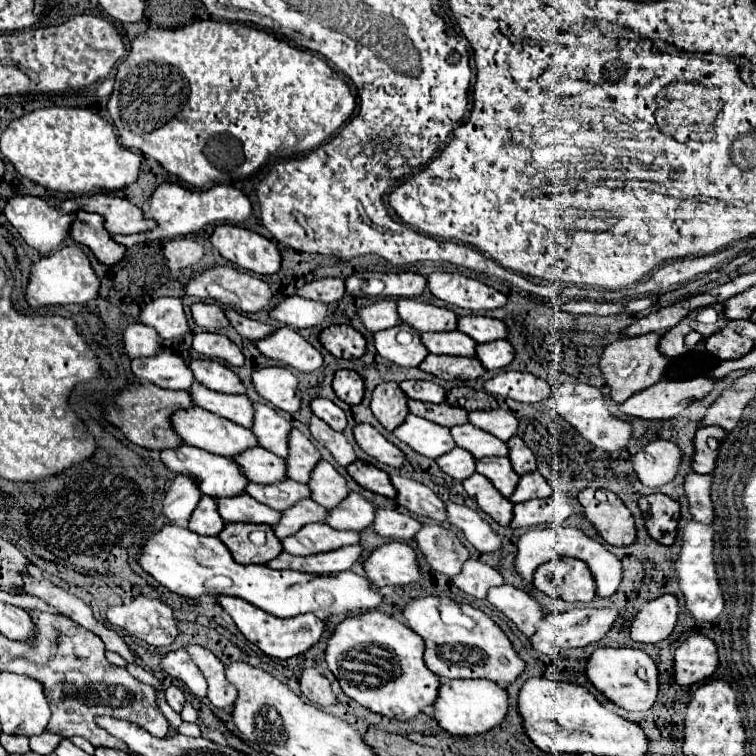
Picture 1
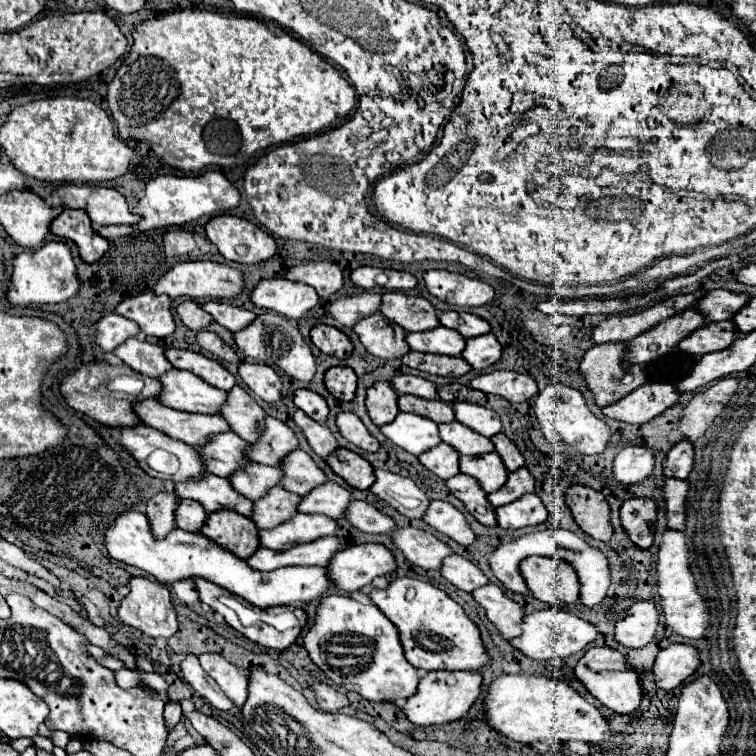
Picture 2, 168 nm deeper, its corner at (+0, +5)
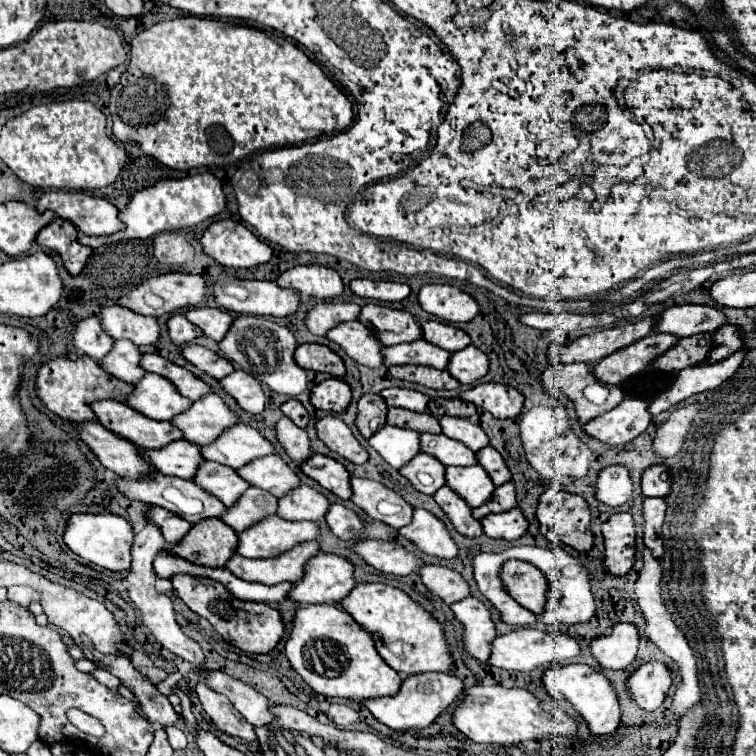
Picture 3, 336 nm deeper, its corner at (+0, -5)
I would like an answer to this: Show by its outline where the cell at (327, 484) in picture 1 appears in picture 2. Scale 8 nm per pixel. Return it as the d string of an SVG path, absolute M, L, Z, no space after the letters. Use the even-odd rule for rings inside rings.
M297 449L293 451L287 459L285 465L281 467L285 473L285 481L281 483L287 491L293 491L297 495L311 493L315 487L327 483L325 473L319 469L319 465L311 459L309 453Z

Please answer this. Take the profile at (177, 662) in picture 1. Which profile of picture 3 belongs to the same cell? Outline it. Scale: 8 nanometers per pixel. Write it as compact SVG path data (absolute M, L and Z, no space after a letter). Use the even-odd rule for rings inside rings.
M199 683L195 693L197 693L205 713L211 717L211 723L219 731L223 731L231 737L239 737L243 741L257 741L255 727L251 723L245 723L245 719L241 719L241 715L237 715L237 711L229 703L229 699L225 699L221 693L209 689L205 683Z

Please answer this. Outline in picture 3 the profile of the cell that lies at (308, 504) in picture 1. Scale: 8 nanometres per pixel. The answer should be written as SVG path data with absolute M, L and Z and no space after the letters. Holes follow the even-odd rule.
M249 487L219 519L225 525L229 525L235 533L241 533L253 523L275 513L277 513L277 499L269 495L269 491Z

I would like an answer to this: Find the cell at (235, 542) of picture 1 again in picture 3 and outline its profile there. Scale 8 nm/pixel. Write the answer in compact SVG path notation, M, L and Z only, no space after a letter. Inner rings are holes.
M217 517L203 519L195 523L189 533L171 549L171 555L181 555L183 559L205 565L205 567L223 567L237 547L237 533L231 527L225 527Z

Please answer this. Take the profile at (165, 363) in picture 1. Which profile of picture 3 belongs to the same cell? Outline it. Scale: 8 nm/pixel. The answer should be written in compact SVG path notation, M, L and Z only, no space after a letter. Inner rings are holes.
M115 341L113 349L99 361L99 365L115 379L133 383L145 375L145 371L137 367L139 359L141 359L141 353L137 347L133 347L133 343Z

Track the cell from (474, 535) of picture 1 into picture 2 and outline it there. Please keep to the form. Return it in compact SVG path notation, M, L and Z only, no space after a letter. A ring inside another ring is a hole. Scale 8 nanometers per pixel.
M431 501L425 517L423 517L433 529L445 533L459 545L473 545L477 541L477 535L473 533L471 525L467 523L465 515L453 507L447 501Z

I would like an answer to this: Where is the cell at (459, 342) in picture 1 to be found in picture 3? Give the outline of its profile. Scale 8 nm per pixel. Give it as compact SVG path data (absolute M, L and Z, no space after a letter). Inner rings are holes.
M425 339L403 343L403 345L391 345L381 349L383 365L425 365L435 369L445 369L449 363L447 351L441 351L441 347L433 347L431 343L425 343Z

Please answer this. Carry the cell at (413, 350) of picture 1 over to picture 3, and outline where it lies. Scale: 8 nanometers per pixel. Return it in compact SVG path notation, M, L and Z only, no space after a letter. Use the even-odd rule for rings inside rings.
M357 321L341 323L327 331L329 341L337 343L353 361L367 367L381 367L381 345L373 339L373 333L367 327L361 327Z

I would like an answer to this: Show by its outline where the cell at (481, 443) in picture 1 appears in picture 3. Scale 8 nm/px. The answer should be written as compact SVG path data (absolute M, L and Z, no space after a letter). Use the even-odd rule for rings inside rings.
M421 433L421 451L435 457L443 465L473 465L477 463L475 453L469 451L463 443L457 443L455 439L449 439L445 435L431 435Z

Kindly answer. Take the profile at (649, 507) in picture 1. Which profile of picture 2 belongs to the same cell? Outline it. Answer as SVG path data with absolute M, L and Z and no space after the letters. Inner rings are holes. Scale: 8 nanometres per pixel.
M631 497L621 507L621 523L637 547L653 545L651 523L657 519L657 503L645 497Z

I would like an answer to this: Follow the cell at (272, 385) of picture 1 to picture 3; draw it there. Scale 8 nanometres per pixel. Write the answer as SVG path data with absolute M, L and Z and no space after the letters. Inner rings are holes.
M239 369L239 371L233 371L231 375L227 375L225 379L221 379L219 383L225 389L225 393L229 393L243 411L253 413L253 415L263 411L265 395L261 391L259 381L253 375Z

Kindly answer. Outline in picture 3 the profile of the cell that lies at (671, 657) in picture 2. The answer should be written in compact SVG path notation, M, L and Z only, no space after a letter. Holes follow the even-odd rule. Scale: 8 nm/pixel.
M661 661L639 665L625 681L629 697L643 711L655 711L671 689L671 671Z

